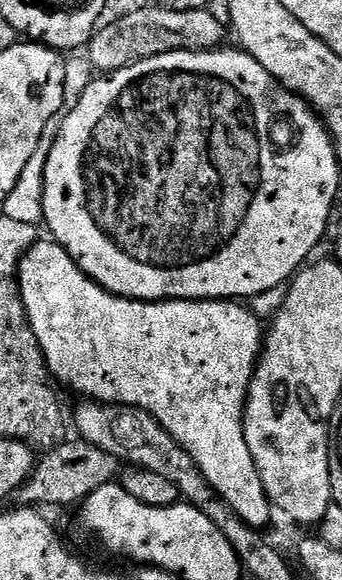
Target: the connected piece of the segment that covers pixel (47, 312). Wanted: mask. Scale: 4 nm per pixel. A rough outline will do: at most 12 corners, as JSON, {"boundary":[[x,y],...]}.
{"boundary":[[40,238],[18,267],[49,377],[148,412],[251,528],[262,320],[126,300]]}

